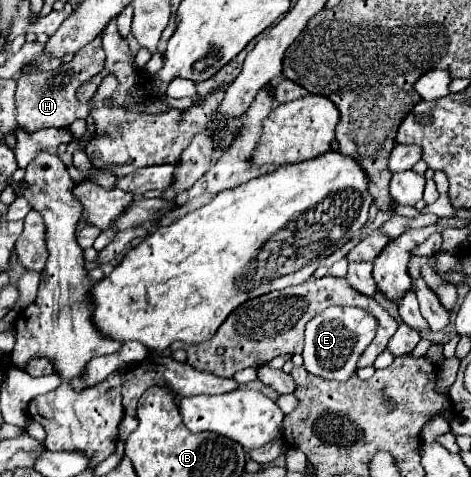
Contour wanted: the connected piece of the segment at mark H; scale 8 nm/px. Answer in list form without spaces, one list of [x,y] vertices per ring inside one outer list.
[[[100,36],[92,40],[92,44],[84,46],[76,56],[58,66],[52,72],[32,72],[32,74],[22,74],[18,78],[18,88],[16,88],[16,104],[18,104],[18,124],[26,130],[42,130],[42,128],[68,128],[74,120],[78,118],[88,118],[92,106],[84,106],[76,98],[76,90],[100,74],[104,70],[104,50],[102,50],[102,40]]]

